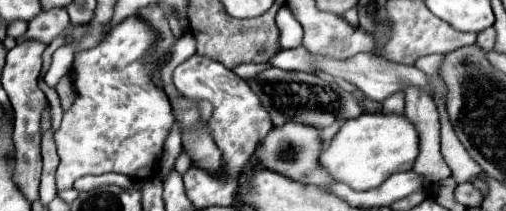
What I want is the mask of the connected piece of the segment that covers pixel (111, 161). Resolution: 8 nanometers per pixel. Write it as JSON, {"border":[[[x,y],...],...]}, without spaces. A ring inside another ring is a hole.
{"border":[[[130,16],[116,24],[102,44],[76,54],[74,74],[78,96],[64,114],[60,130],[54,134],[60,156],[56,172],[58,190],[72,188],[74,180],[86,174],[118,172],[146,180],[156,170],[174,124],[166,94],[150,80],[156,38],[156,32],[148,24]]]}

